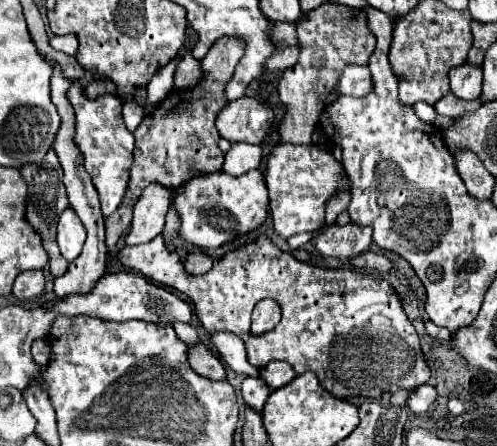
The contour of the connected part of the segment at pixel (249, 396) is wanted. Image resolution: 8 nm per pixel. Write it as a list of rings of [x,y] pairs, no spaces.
[[[246,377],[242,381],[242,395],[244,395],[244,401],[248,407],[262,411],[264,403],[270,395],[270,387],[264,383],[262,377]]]

